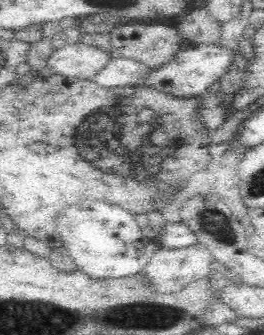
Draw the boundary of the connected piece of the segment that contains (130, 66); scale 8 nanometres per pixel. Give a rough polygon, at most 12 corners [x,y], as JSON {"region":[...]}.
{"region":[[112,55],[92,80],[103,88],[140,87],[150,70]]}

